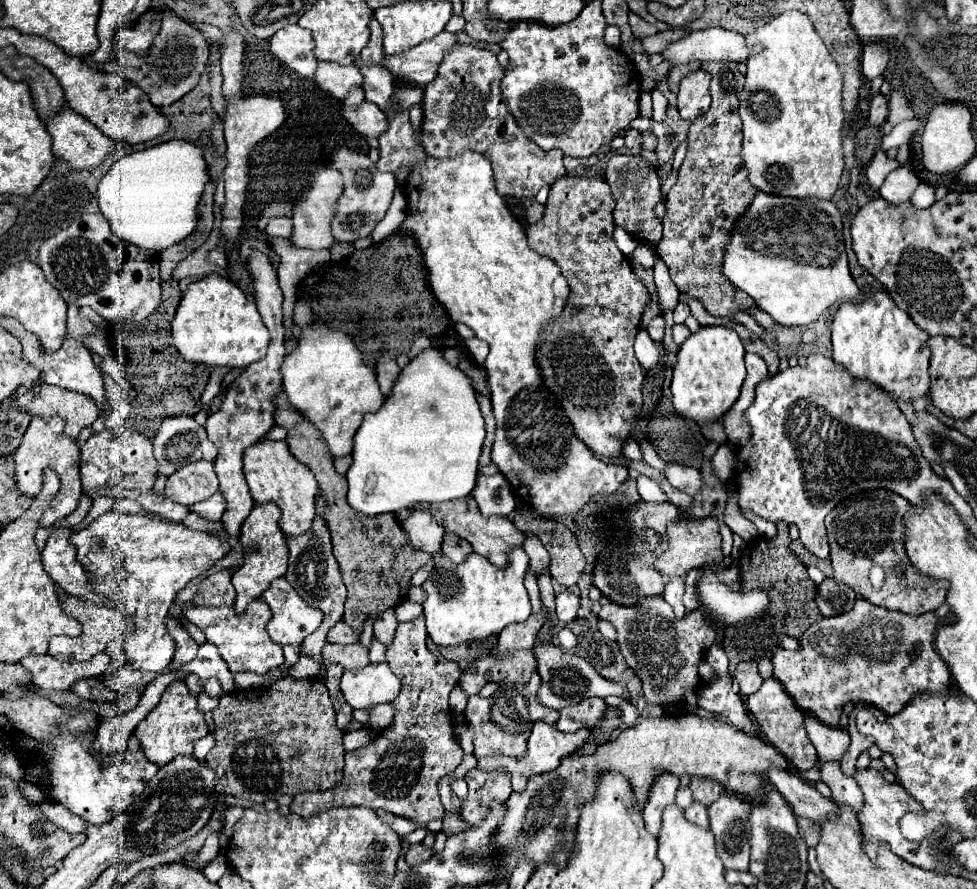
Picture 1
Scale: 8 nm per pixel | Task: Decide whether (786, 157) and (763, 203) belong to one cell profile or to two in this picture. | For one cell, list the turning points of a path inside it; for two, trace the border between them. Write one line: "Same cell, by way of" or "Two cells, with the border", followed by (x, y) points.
Two cells, with the border (757, 190), (764, 191), (764, 193), (769, 193), (772, 195), (781, 195), (800, 199), (816, 198), (821, 200), (831, 200)

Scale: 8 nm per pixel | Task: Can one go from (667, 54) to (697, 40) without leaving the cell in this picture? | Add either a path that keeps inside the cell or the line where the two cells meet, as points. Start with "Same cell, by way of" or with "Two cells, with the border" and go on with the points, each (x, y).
Same cell, by way of (682, 47)

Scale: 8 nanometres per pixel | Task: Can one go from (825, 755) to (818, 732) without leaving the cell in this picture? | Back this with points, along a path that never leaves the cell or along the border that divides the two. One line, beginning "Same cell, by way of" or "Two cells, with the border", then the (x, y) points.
Same cell, by way of (821, 744)

